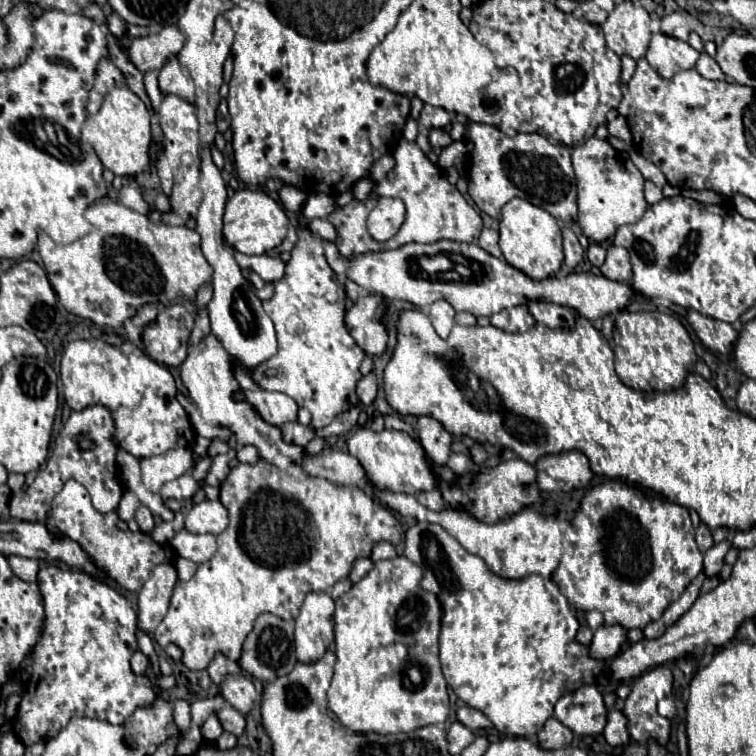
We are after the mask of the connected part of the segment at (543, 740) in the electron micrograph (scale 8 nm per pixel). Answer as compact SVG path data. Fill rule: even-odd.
M555 717L547 719L547 723L543 725L543 729L537 735L539 747L543 747L543 749L567 747L567 745L571 745L571 739L573 739L573 733L567 727L563 727Z

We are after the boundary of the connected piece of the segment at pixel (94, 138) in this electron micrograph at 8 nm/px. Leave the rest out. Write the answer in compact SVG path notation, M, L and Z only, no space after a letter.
M117 85L103 97L99 111L95 115L87 115L81 127L81 139L93 147L101 165L113 175L141 173L151 161L151 113L127 85Z

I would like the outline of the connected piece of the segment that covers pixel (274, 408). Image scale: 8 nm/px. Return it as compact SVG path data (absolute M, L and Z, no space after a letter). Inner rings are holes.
M241 389L239 399L247 401L257 415L269 425L283 425L295 421L297 405L291 397L277 391L263 391L263 389Z

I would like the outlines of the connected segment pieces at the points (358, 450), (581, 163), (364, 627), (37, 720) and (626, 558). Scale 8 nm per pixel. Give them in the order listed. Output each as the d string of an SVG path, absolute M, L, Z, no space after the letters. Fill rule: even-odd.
M359 427L351 439L347 441L349 453L361 463L365 469L365 477L371 485L375 485L379 491L395 491L395 493L411 493L423 491L423 489L435 489L439 487L439 479L431 471L429 463L425 461L425 453L421 445L401 431L371 431L369 427Z
M591 137L573 149L571 161L577 175L579 191L577 223L585 237L597 243L607 243L605 239L611 241L621 225L635 223L643 217L643 213L647 211L647 203L643 199L645 179L631 163L627 153L615 151L607 139L601 141L597 137Z
M399 555L395 559L373 563L373 569L359 583L351 584L347 593L343 593L341 597L335 599L335 611L333 611L333 653L335 653L337 661L333 665L333 679L331 679L331 687L327 691L327 701L329 701L329 709L351 731L381 733L381 735L409 733L409 731L415 731L415 729L425 727L425 725L443 723L450 714L449 693L447 693L445 677L441 675L439 649L437 649L437 639L439 639L439 629L441 629L441 603L439 603L437 595L433 595L433 593L429 593L429 591L425 591L421 587L421 579L423 579L423 569L419 565L415 565L413 561L409 561L407 557Z
M49 565L39 571L37 585L43 597L45 623L43 623L41 641L35 645L31 657L31 673L33 673L35 687L25 697L25 701L21 701L19 719L27 733L23 735L23 739L27 743L47 741L61 727L65 727L71 717L97 717L99 721L111 725L123 725L135 709L151 707L157 699L151 689L151 683L145 675L137 677L131 673L129 667L131 649L121 641L121 639L137 639L137 631L135 631L137 615L131 603L123 595L119 595L113 587L87 577L83 571L63 569L55 565Z
M605 481L591 487L581 497L581 507L575 513L565 539L573 545L573 555L561 557L551 579L565 595L569 605L579 611L597 609L605 617L605 625L621 625L623 629L643 629L647 623L661 619L663 611L681 597L685 587L703 569L701 551L695 545L695 529L683 509L677 503L651 497L649 493L637 493L635 487Z

